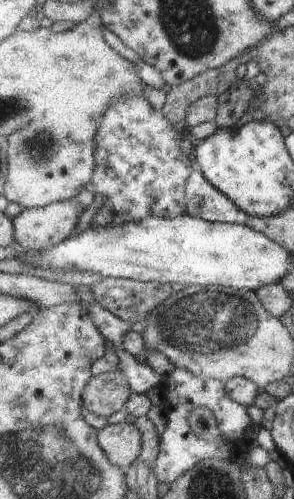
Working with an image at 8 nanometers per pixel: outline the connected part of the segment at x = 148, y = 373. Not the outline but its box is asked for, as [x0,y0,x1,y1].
[110,345,163,394]

